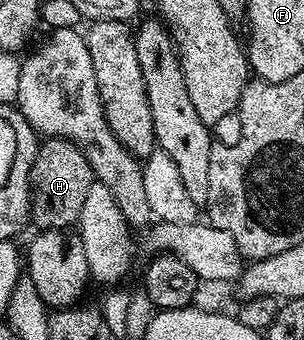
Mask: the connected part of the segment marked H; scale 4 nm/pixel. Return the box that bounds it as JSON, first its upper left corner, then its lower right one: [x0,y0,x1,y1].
[31,137,96,230]

